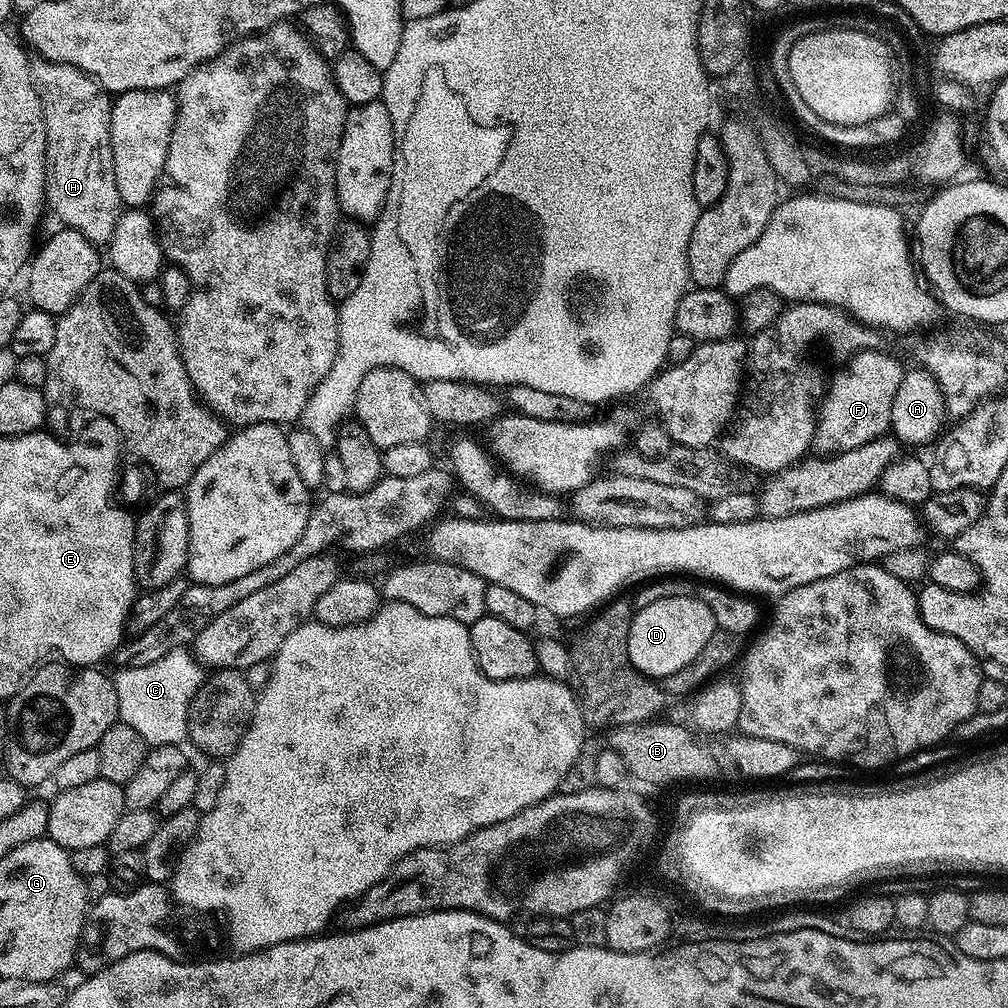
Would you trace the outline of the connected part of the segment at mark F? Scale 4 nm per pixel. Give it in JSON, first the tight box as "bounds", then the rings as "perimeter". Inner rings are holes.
{"bounds":[814,352,905,454],"perimeter":[[[860,352],[848,364],[845,372],[831,377],[823,395],[816,421],[814,448],[817,453],[831,454],[854,450],[854,446],[866,446],[891,429],[890,410],[894,406],[894,394],[902,382],[905,365],[900,365],[884,352]]]}

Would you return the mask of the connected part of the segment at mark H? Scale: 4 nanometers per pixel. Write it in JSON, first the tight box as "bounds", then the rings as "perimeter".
{"bounds":[32,59,122,245],"perimeter":[[[37,59],[32,64],[32,81],[36,83],[36,93],[42,102],[46,122],[47,203],[56,211],[63,227],[78,230],[78,234],[94,245],[107,245],[122,211],[118,182],[114,182],[114,154],[110,142],[113,97],[104,91],[96,79],[82,70],[69,64],[51,64],[49,60]]]}

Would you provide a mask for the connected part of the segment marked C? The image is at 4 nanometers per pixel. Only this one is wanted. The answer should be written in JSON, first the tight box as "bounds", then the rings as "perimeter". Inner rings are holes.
{"bounds":[115,647,206,746],"perimeter":[[[187,647],[170,650],[170,654],[150,662],[150,666],[121,668],[115,673],[120,720],[138,730],[149,746],[183,745],[188,740],[188,711],[194,694],[206,679],[206,669]]]}

